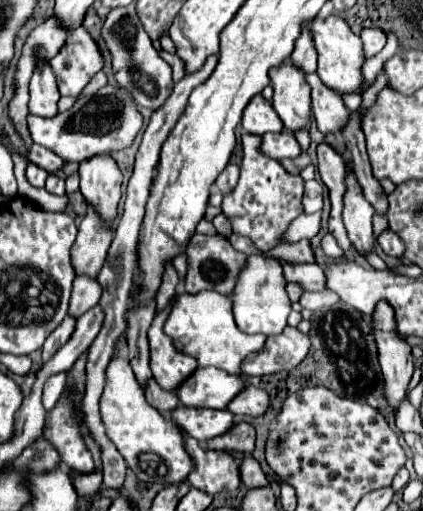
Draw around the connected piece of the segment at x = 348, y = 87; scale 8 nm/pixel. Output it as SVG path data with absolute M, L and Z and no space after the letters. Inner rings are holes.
M328 16L326 20L314 18L308 28L312 30L314 36L314 46L318 50L318 76L320 80L334 92L338 94L354 94L360 92L364 86L364 76L362 76L362 66L366 62L364 50L362 50L362 40L356 36L350 26L338 18L338 16Z

